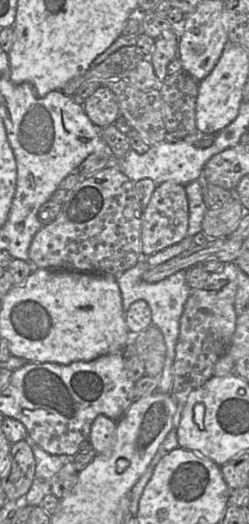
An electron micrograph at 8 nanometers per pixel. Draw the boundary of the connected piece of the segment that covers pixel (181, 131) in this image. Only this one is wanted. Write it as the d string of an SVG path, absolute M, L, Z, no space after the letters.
M183 69L161 82L166 141L184 140L198 148L207 148L213 143L212 134L202 133L196 126L198 90L199 81Z

